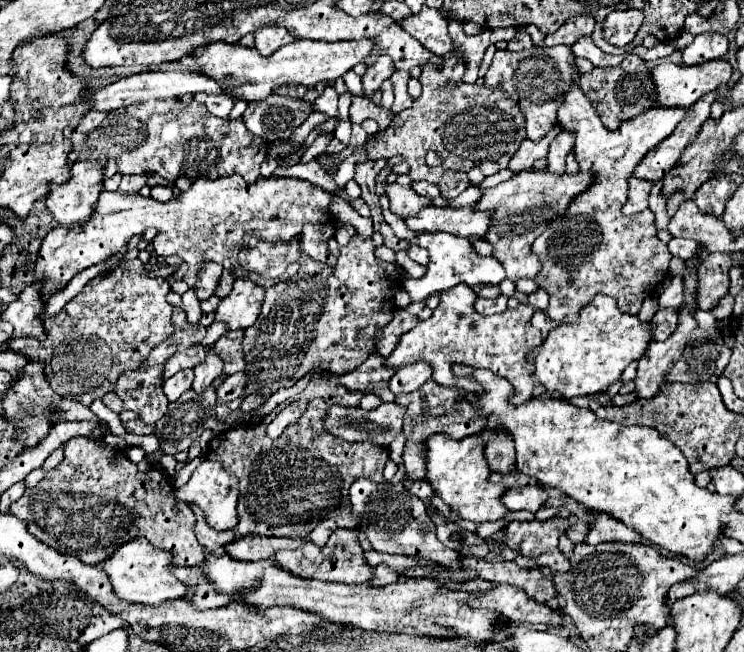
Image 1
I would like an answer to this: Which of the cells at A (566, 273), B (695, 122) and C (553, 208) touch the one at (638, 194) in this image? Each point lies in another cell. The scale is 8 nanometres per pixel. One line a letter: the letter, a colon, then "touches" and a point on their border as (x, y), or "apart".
A: touches (626, 199)
B: touches (642, 178)
C: apart

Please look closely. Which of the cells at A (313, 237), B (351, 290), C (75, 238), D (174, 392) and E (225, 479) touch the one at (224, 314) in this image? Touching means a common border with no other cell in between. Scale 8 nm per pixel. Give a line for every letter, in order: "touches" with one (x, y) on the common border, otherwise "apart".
A: apart
B: touches (258, 313)
C: touches (232, 285)
D: apart
E: apart

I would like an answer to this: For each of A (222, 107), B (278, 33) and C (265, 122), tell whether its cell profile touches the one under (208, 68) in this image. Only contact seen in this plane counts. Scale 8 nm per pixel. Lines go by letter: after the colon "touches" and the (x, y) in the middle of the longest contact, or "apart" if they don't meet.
A: touches (230, 96)
B: touches (274, 51)
C: touches (261, 100)

